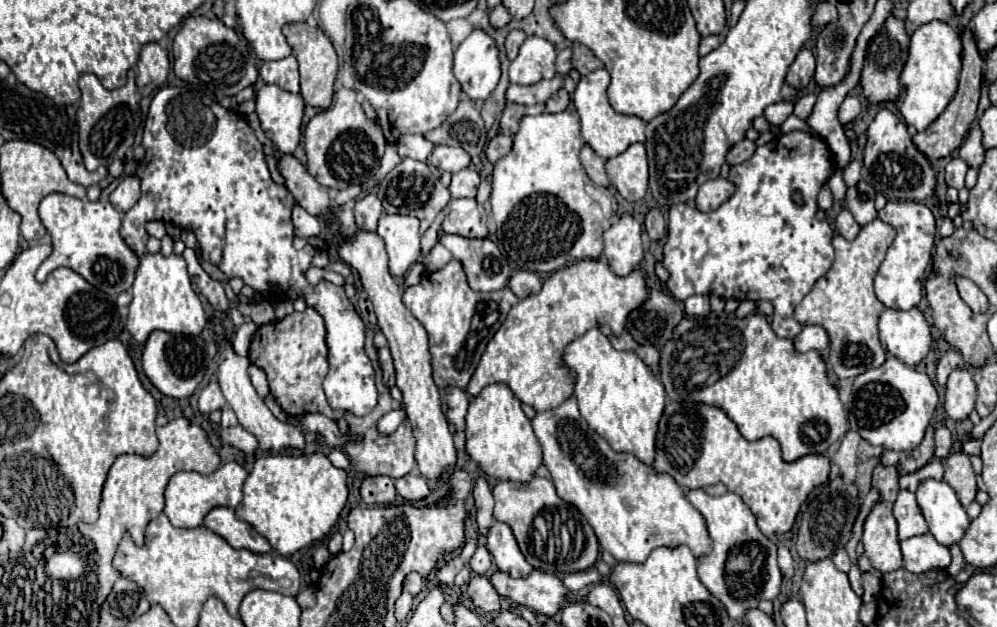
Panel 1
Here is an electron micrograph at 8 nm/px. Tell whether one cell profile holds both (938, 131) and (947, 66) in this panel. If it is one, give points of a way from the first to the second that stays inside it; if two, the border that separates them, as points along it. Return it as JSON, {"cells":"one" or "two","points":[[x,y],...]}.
{"cells":"two","points":[[913,133],[928,129],[929,125],[945,111],[947,105],[957,92],[962,67],[962,39],[960,38],[960,33]]}

